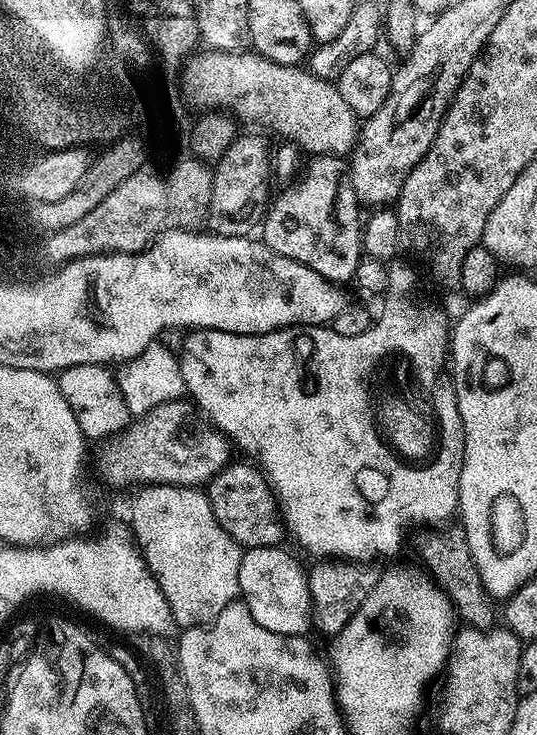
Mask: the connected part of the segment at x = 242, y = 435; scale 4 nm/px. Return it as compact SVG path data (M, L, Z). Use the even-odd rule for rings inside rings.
M393 259L388 264L390 282L388 290L383 297L384 309L378 312L372 324L362 330L362 334L354 334L354 338L346 338L338 334L330 326L319 324L298 324L294 328L276 328L273 332L267 332L261 336L243 336L242 334L230 334L222 330L210 330L209 328L197 328L189 331L183 337L183 351L179 353L180 369L187 395L191 403L210 421L217 432L221 432L233 445L236 444L245 452L247 459L263 473L269 488L274 497L275 507L278 515L286 529L289 537L293 536L306 551L312 556L337 556L340 562L376 562L379 556L392 556L404 544L404 531L412 528L415 524L440 524L443 520L455 517L460 503L460 475L462 474L462 462L464 461L464 427L462 426L462 414L458 414L458 398L456 388L452 384L452 378L446 365L450 360L450 316L440 308L427 308L424 304L415 304L412 301L412 287L416 284L416 276L403 264L402 261ZM299 340L309 340L312 343L312 357L308 360L308 368L312 371L312 388L304 385L304 380L300 377L300 360L296 357L296 343ZM391 352L397 352L410 365L413 377L424 382L424 388L432 392L433 414L437 416L438 422L444 431L444 456L440 456L436 468L426 470L410 470L400 468L396 460L392 460L393 455L388 456L380 444L376 444L376 436L372 436L372 424L370 423L370 413L368 412L368 400L364 400L364 376L379 365L387 361Z

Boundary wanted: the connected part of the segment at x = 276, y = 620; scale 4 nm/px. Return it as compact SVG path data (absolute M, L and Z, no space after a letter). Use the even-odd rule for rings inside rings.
M283 547L250 548L243 553L241 565L238 567L237 584L240 587L239 599L250 610L254 622L258 626L266 626L266 630L274 630L274 634L283 636L302 636L309 631L311 600L308 594L308 578L305 569L300 569L300 564L288 552L283 552Z

